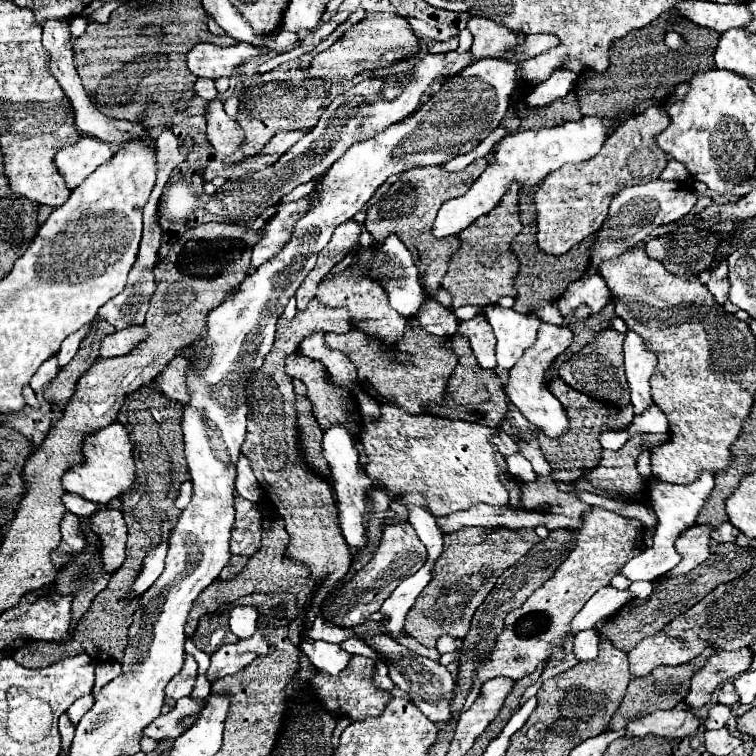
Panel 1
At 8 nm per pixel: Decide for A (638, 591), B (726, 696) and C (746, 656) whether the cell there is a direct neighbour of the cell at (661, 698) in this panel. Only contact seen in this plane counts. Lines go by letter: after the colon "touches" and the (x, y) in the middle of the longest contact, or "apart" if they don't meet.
A: apart
B: apart
C: touches (696, 672)

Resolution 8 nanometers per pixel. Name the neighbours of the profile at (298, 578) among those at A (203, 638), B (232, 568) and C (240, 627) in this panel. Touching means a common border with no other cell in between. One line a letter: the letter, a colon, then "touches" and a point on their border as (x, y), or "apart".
A: touches (198, 623)
B: touches (236, 573)
C: touches (225, 602)

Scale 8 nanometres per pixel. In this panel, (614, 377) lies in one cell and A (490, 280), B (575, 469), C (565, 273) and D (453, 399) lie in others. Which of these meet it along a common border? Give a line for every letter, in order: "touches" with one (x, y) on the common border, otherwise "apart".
A: apart
B: touches (588, 394)
C: apart
D: apart

